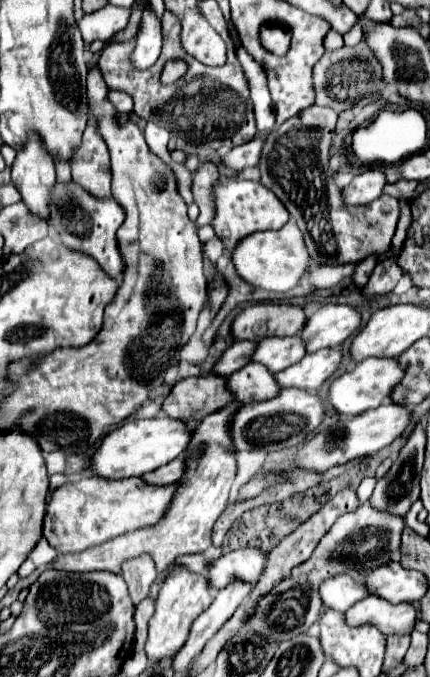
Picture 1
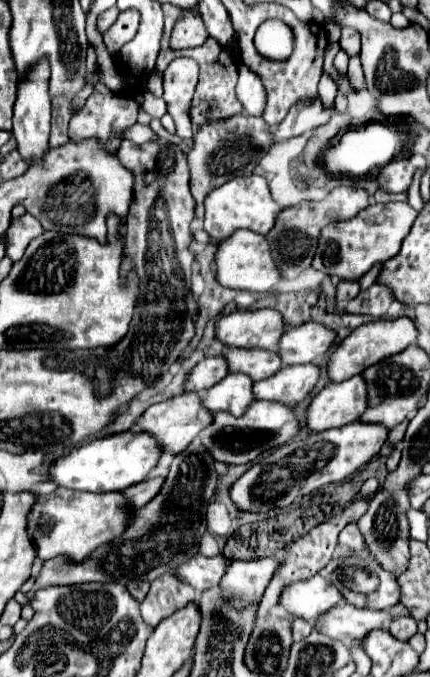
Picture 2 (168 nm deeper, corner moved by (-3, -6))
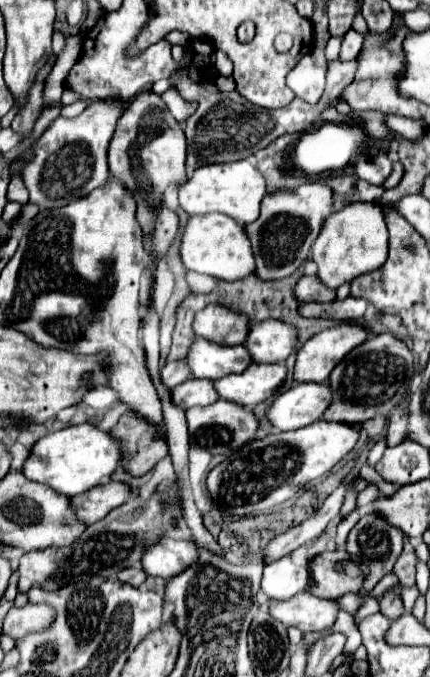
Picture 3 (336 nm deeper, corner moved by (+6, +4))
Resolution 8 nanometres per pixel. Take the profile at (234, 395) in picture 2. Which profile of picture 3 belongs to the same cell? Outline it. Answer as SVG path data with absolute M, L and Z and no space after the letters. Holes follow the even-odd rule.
M191 378L191 380L171 388L171 400L173 400L173 404L187 410L191 406L209 406L209 404L217 402L217 392L213 388L213 382Z

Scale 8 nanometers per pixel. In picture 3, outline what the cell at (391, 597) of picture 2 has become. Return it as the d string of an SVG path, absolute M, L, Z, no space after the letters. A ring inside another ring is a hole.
M345 550L323 552L309 562L309 592L317 598L339 598L347 592L357 592L363 584L365 572L351 578L345 568L341 568L341 560L349 560Z

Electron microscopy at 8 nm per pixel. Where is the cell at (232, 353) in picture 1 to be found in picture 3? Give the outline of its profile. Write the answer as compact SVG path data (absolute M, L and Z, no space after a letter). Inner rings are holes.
M179 360L179 362L167 362L161 372L159 372L159 378L161 378L161 384L167 386L167 388L173 388L185 380L191 378L191 370L187 366L185 360Z

